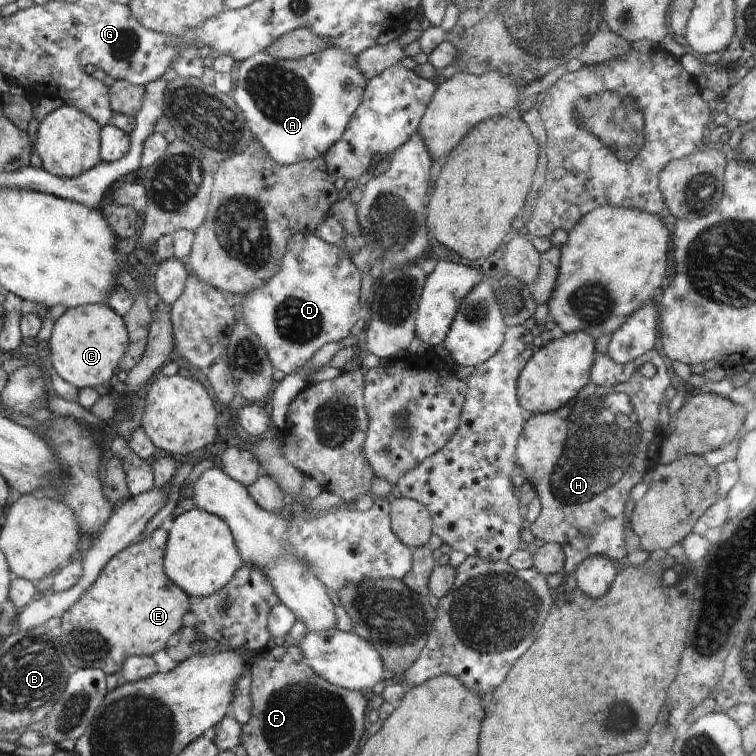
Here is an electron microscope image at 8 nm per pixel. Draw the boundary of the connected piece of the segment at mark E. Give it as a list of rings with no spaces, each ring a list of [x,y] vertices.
[[[159,527],[144,540],[123,548],[104,565],[98,578],[80,596],[80,600],[60,616],[57,635],[62,640],[68,660],[76,668],[95,668],[106,675],[116,674],[130,656],[152,656],[158,650],[166,650],[170,636],[182,629],[184,615],[192,607],[193,598],[166,576],[163,565],[166,543],[167,531]]]

